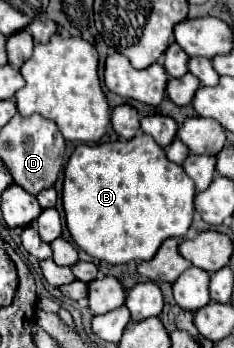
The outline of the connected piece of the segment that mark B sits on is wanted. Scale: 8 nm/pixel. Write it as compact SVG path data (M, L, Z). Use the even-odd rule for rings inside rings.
M146 134L132 140L116 140L106 144L80 144L70 156L64 170L64 214L66 226L74 242L98 260L110 264L126 264L130 260L150 260L160 244L172 236L186 236L194 216L194 182L182 166L170 162L166 152Z

